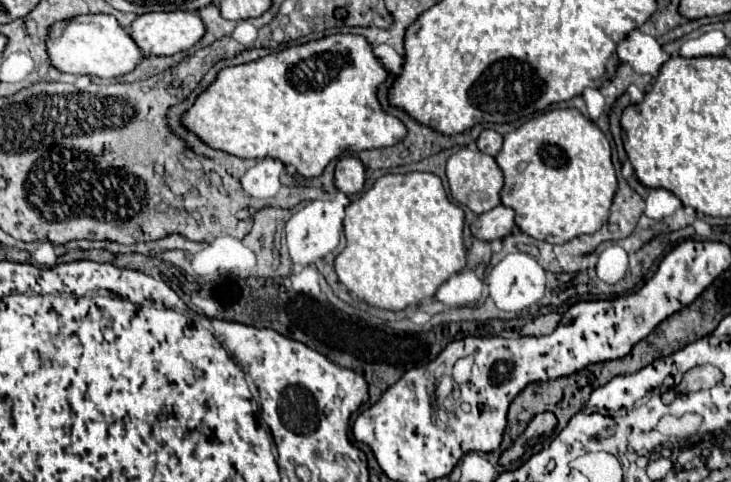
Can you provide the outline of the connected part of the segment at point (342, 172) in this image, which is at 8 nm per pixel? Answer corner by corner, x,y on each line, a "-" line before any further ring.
344,157
334,171
334,185
344,195
354,195
364,187
364,165
356,157

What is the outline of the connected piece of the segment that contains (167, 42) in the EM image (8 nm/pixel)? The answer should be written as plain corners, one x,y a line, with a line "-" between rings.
146,13
132,21
130,37
144,55
174,55
190,49
204,35
196,13

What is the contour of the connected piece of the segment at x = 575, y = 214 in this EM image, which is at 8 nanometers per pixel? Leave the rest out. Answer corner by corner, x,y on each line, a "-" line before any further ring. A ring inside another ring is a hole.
551,109
529,119
516,131
504,135
504,145
494,157
504,173
500,201
514,209
520,231
548,243
566,243
582,233
594,233
608,219
608,209
616,193
616,173
610,161
606,135
578,109

